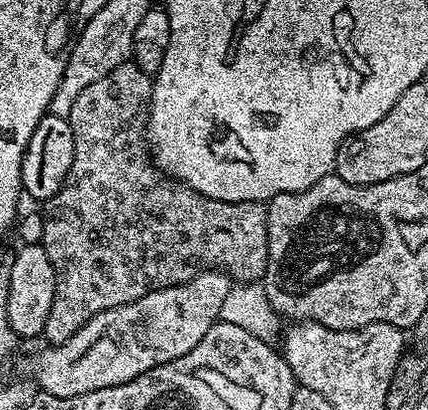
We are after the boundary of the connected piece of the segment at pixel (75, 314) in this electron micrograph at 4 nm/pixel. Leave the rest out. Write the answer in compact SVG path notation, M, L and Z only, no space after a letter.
M130 60L119 64L119 68L107 72L107 76L103 76L103 80L95 80L95 84L87 84L87 88L83 88L83 92L79 92L75 104L72 105L68 119L71 124L71 136L75 140L75 156L71 160L71 172L67 172L67 180L63 184L63 188L59 188L57 195L44 203L45 219L41 222L41 238L39 238L40 245L44 246L47 252L47 260L51 260L51 268L55 268L55 300L51 300L51 313L47 315L47 324L43 335L44 341L47 340L46 343L49 346L58 346L71 340L71 336L75 336L75 332L79 332L79 328L83 328L83 324L87 324L87 320L91 320L99 312L110 310L116 306L125 306L129 302L139 300L150 290L162 290L190 282L202 270L220 268L237 284L260 282L265 277L265 269L269 259L267 256L266 207L259 202L211 200L207 196L195 192L190 186L182 186L181 183L166 178L153 165L151 151L147 145L147 123L152 91L153 78Z

